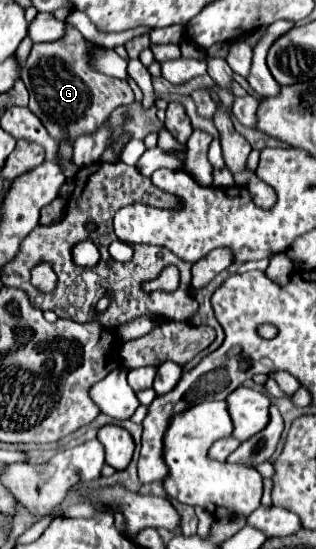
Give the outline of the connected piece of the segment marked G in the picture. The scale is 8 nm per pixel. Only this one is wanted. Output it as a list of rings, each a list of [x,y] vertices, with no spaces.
[[[66,24],[64,38],[34,44],[26,64],[20,68],[20,78],[30,92],[28,108],[40,118],[56,142],[68,142],[74,146],[76,138],[94,134],[116,106],[128,106],[134,102],[134,92],[126,80],[104,76],[88,64],[90,52],[92,44],[84,40],[72,24]]]

